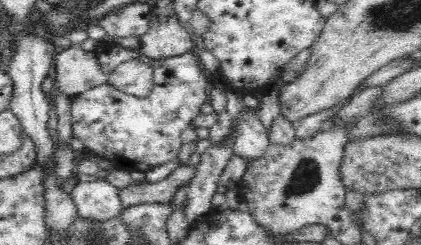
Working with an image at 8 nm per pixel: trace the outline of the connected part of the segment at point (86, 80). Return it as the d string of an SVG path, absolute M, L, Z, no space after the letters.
M77 45L58 53L53 66L57 89L70 97L102 87L108 81L108 74L101 69L95 52L85 51Z

